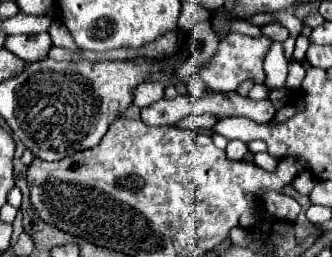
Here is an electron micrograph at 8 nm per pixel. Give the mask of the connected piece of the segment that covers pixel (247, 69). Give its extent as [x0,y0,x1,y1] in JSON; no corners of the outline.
[195,33,271,93]

